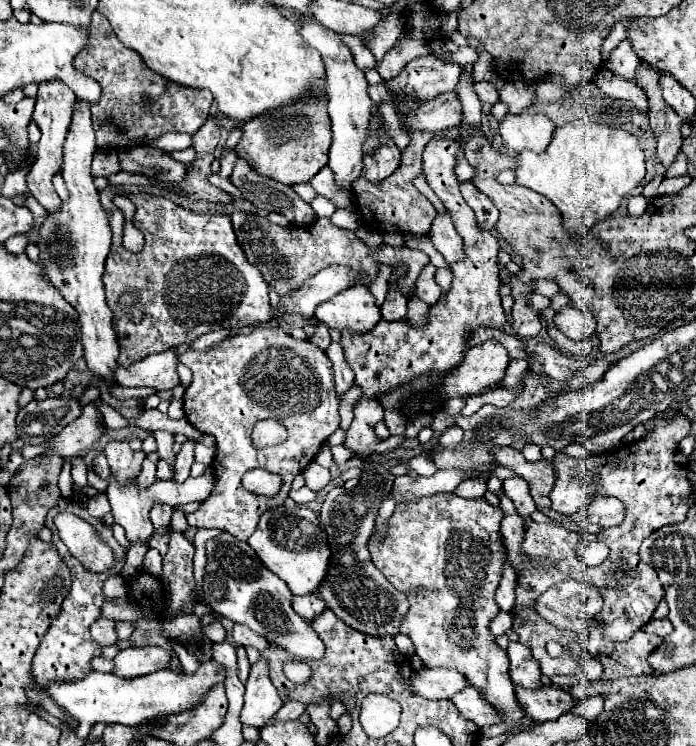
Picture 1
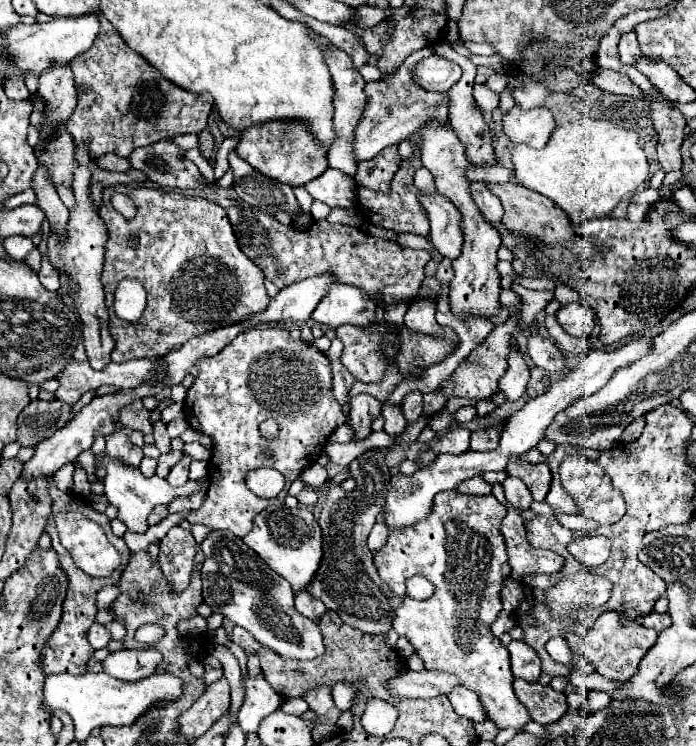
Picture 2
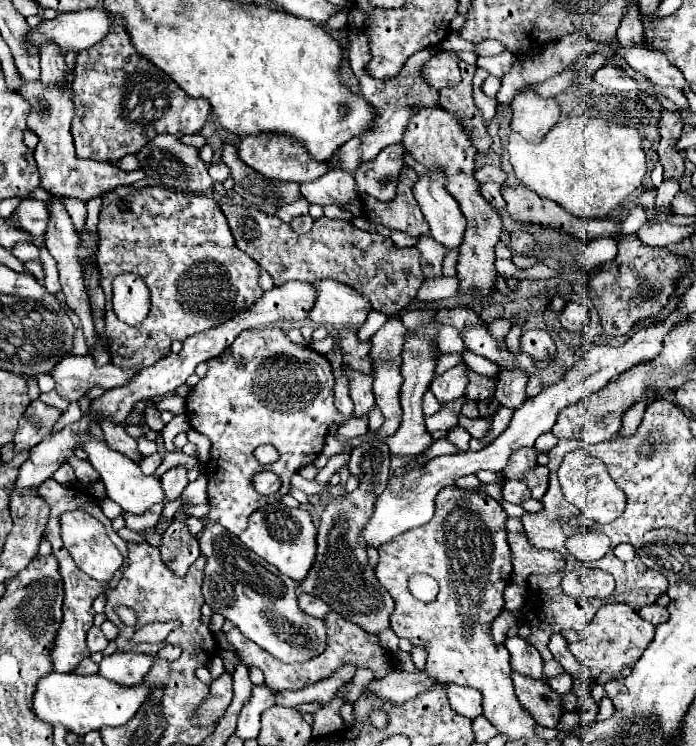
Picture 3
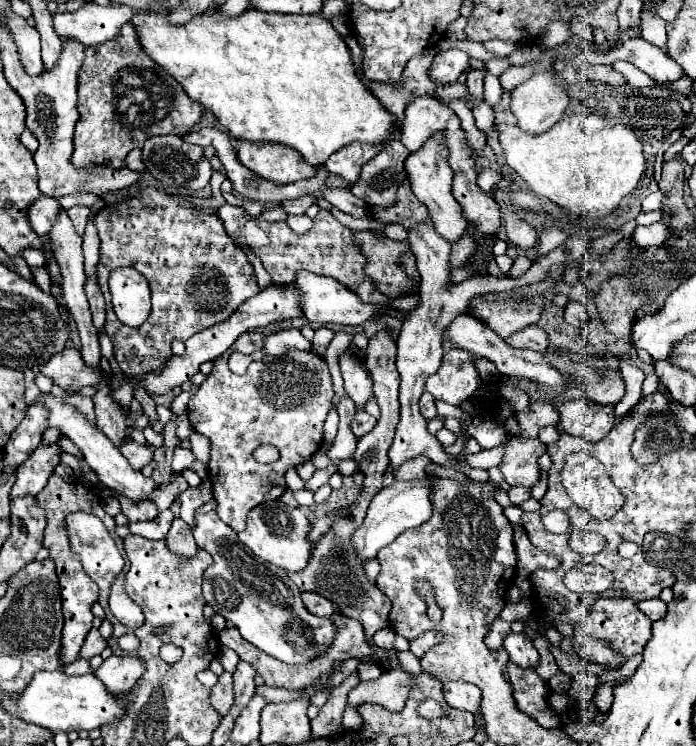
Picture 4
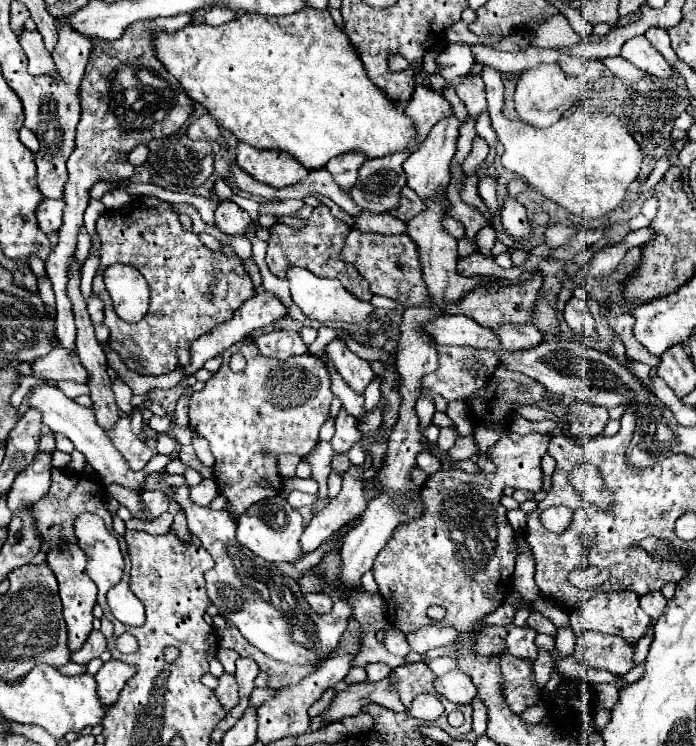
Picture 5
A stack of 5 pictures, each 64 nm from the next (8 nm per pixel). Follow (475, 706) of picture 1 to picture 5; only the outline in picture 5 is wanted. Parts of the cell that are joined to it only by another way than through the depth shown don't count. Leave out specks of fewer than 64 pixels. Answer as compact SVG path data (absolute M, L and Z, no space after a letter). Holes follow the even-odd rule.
M450 670L442 678L436 678L434 686L436 686L436 692L442 694L452 704L472 704L472 700L478 694L476 686L468 680L468 676L458 670Z

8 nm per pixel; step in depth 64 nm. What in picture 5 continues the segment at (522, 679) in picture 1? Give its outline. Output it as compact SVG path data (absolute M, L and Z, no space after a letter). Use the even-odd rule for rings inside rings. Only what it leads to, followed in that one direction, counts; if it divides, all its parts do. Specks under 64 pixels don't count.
M506 626L508 628L508 636L506 636L506 650L508 654L522 658L522 660L534 660L538 656L538 646L534 644L534 636L536 632L530 626Z

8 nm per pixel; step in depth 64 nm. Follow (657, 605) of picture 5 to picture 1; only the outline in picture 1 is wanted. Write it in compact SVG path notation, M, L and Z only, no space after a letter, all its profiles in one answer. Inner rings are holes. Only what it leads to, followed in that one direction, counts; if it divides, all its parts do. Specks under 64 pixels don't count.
M650 620L650 624L646 624L644 628L648 634L656 634L660 638L666 638L674 628L670 624L670 620Z

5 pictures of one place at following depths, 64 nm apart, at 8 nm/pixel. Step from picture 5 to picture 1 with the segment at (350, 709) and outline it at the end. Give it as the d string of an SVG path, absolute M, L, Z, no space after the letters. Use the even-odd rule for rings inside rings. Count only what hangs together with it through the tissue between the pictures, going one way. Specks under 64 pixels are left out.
M420 668L410 680L412 692L418 692L428 700L444 700L458 694L468 686L464 674L448 668Z

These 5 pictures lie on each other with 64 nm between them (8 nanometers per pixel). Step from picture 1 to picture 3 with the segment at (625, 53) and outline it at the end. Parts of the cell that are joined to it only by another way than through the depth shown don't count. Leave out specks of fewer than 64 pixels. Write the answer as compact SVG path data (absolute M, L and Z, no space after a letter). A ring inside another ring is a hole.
M628 8L628 14L622 18L622 24L618 28L618 42L620 46L638 46L642 44L642 22L638 20L638 8Z

